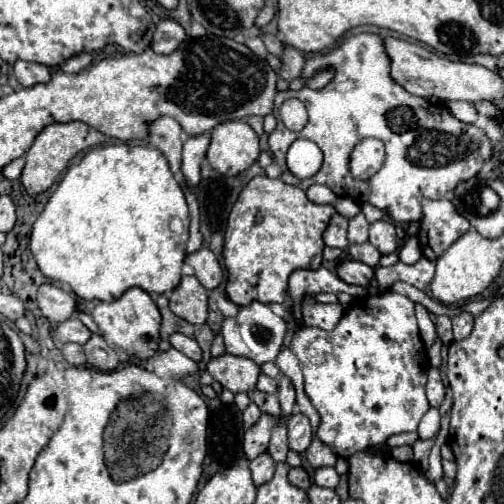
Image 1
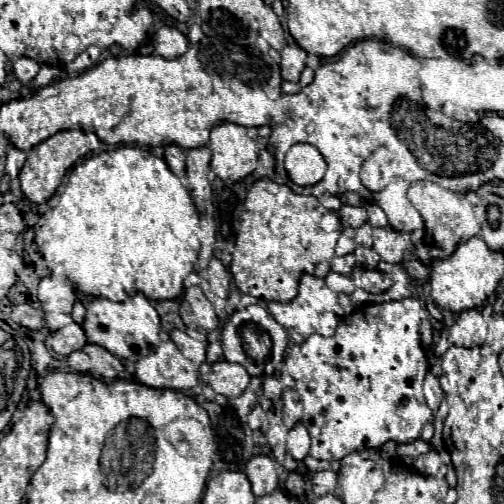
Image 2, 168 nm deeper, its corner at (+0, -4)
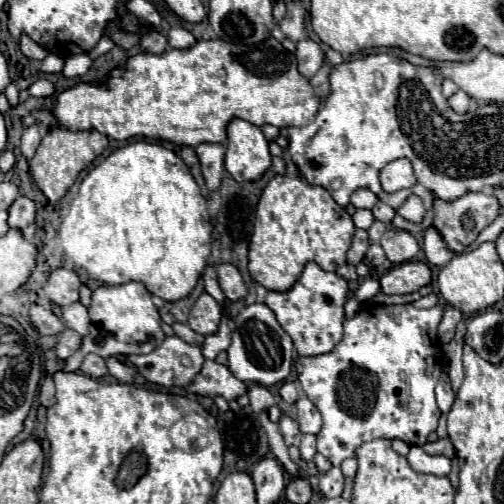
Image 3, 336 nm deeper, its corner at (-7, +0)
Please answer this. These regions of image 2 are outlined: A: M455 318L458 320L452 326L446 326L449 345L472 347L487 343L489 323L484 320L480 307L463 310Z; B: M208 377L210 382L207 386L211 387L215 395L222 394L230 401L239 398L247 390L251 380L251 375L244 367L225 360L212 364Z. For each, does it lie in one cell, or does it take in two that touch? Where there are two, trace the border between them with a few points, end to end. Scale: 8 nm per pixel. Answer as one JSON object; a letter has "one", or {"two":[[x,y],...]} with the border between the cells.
{"A":"one","B":"one"}

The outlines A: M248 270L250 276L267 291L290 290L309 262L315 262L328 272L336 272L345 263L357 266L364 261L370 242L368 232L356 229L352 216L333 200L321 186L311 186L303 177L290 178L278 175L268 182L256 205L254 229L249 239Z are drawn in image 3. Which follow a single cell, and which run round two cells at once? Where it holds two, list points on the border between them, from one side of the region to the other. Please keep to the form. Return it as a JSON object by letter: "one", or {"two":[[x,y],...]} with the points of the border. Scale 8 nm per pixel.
{"A":{"two":[[356,229],[346,251],[347,262]]}}

